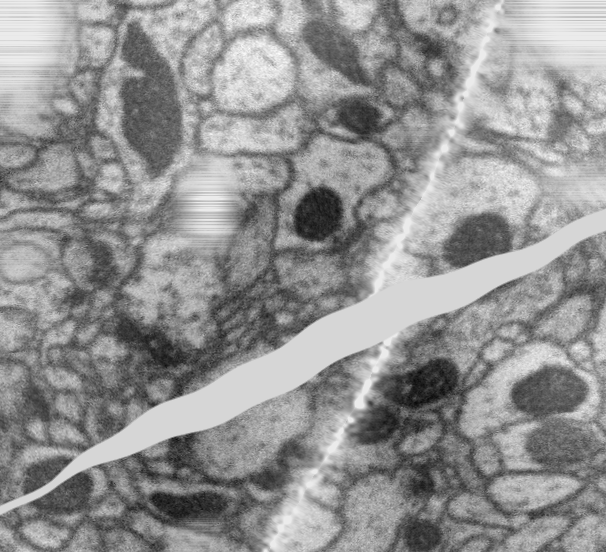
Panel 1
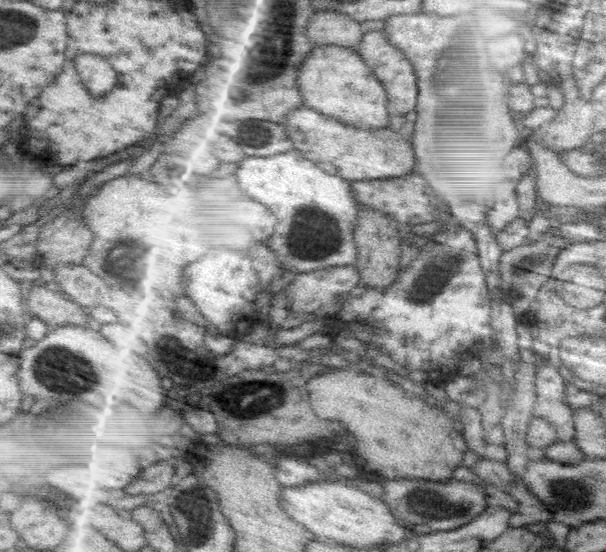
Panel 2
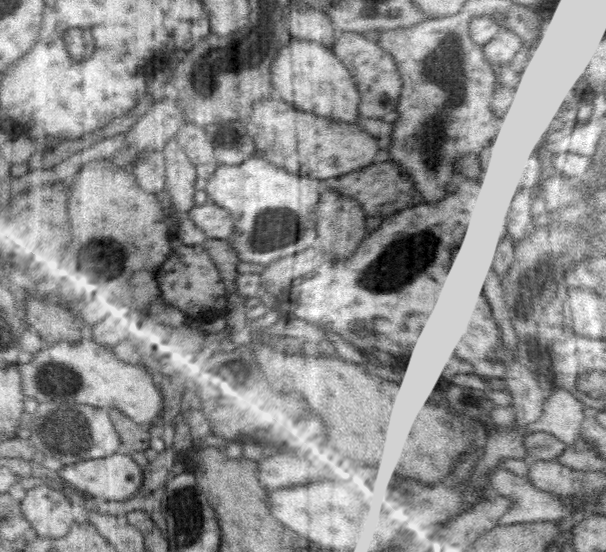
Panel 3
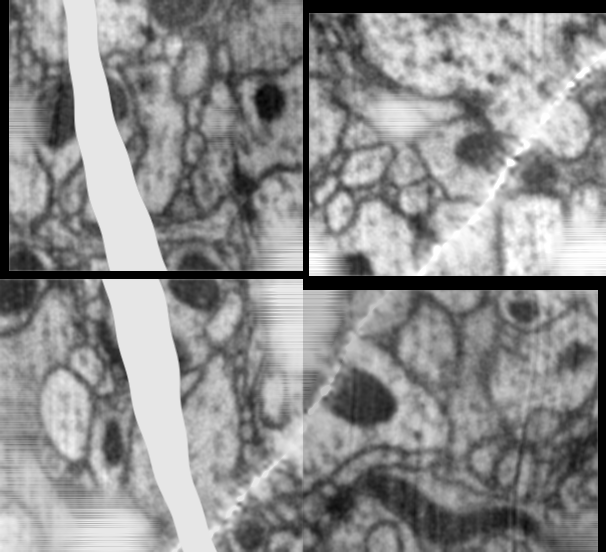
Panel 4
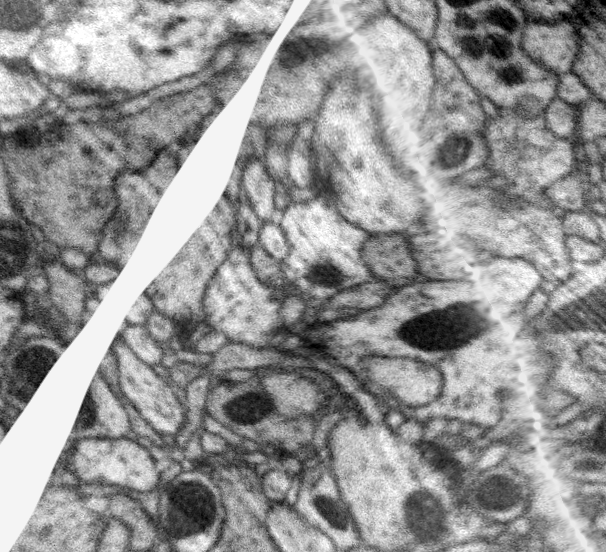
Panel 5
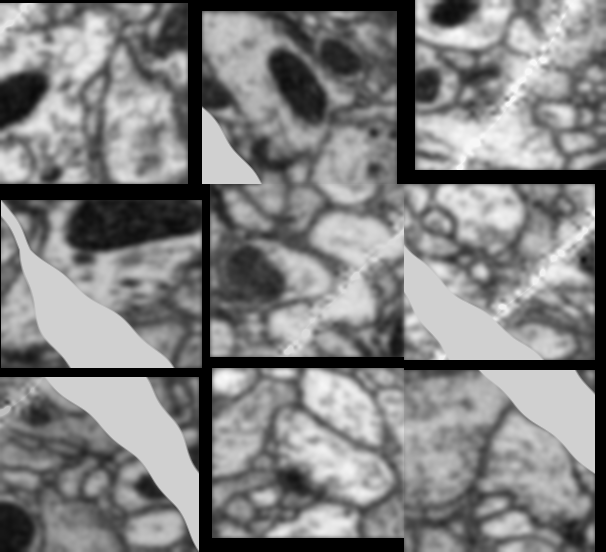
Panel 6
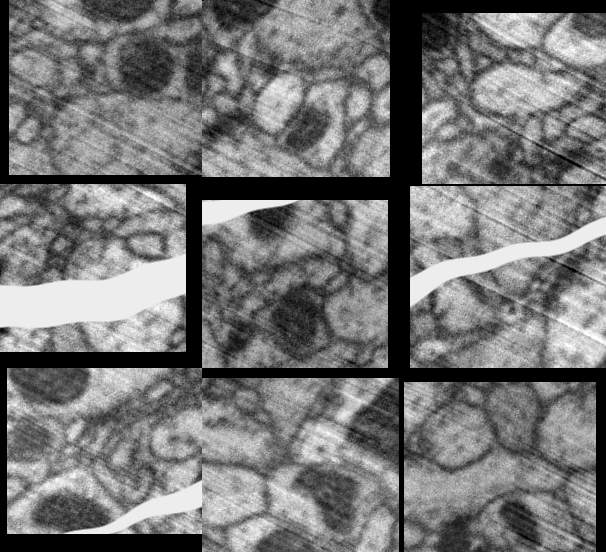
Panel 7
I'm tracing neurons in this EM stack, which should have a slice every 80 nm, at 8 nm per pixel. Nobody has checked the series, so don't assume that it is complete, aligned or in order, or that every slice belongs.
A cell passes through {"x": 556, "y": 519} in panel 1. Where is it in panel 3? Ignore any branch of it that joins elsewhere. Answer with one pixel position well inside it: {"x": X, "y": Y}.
{"x": 131, "y": 544}

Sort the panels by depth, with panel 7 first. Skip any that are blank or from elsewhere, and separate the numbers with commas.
7, 6, 5, 4, 3, 2, 1

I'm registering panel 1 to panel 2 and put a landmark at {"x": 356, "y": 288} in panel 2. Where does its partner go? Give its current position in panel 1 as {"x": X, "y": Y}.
{"x": 266, "y": 269}

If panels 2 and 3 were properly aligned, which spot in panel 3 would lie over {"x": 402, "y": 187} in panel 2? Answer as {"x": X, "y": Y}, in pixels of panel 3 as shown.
{"x": 369, "y": 181}

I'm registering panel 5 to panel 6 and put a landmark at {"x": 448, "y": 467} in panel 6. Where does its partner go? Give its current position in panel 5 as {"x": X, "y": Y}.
{"x": 95, "y": 222}

